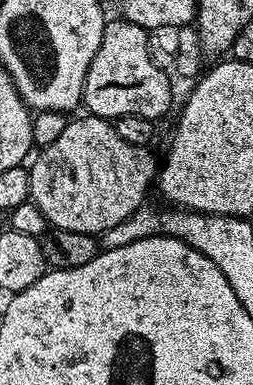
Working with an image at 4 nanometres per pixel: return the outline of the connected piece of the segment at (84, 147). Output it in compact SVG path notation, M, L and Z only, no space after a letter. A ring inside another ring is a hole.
M73 117L66 132L37 153L36 163L30 166L30 201L41 210L49 227L99 236L145 205L144 197L158 178L158 158L149 147L126 144L109 119L83 117Z

